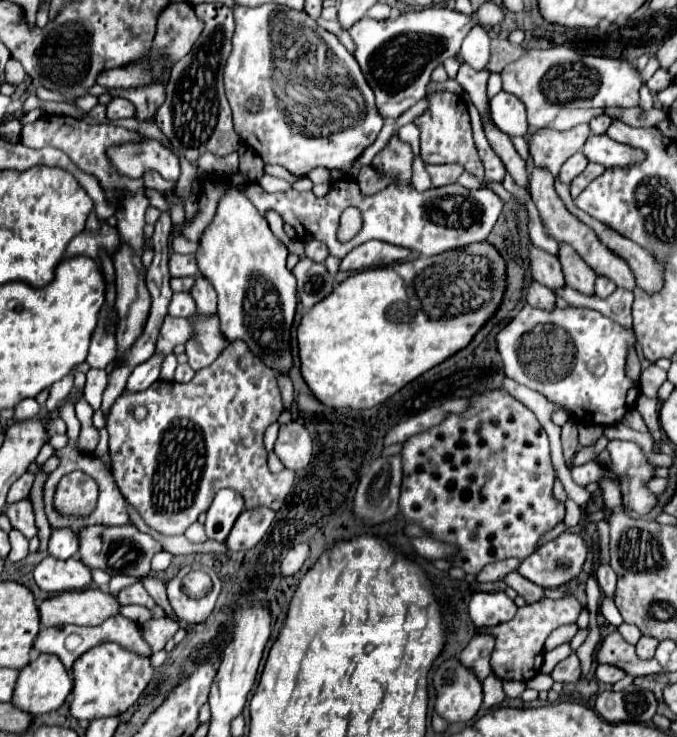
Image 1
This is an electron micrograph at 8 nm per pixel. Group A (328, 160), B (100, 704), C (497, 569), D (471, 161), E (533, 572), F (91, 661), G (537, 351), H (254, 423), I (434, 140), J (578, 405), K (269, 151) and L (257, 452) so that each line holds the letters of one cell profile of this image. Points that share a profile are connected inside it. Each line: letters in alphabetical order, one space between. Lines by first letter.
A K
B F
C
D I
E
G J
H L

